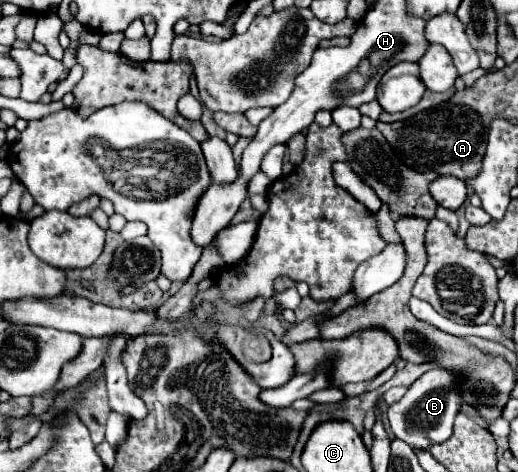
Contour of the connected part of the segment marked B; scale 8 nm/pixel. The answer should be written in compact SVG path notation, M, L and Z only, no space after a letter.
M433 368L423 374L399 402L389 406L387 416L391 436L407 442L413 450L429 450L431 444L445 442L453 432L453 418L457 416L461 402L461 394L455 380L457 378L443 368Z

